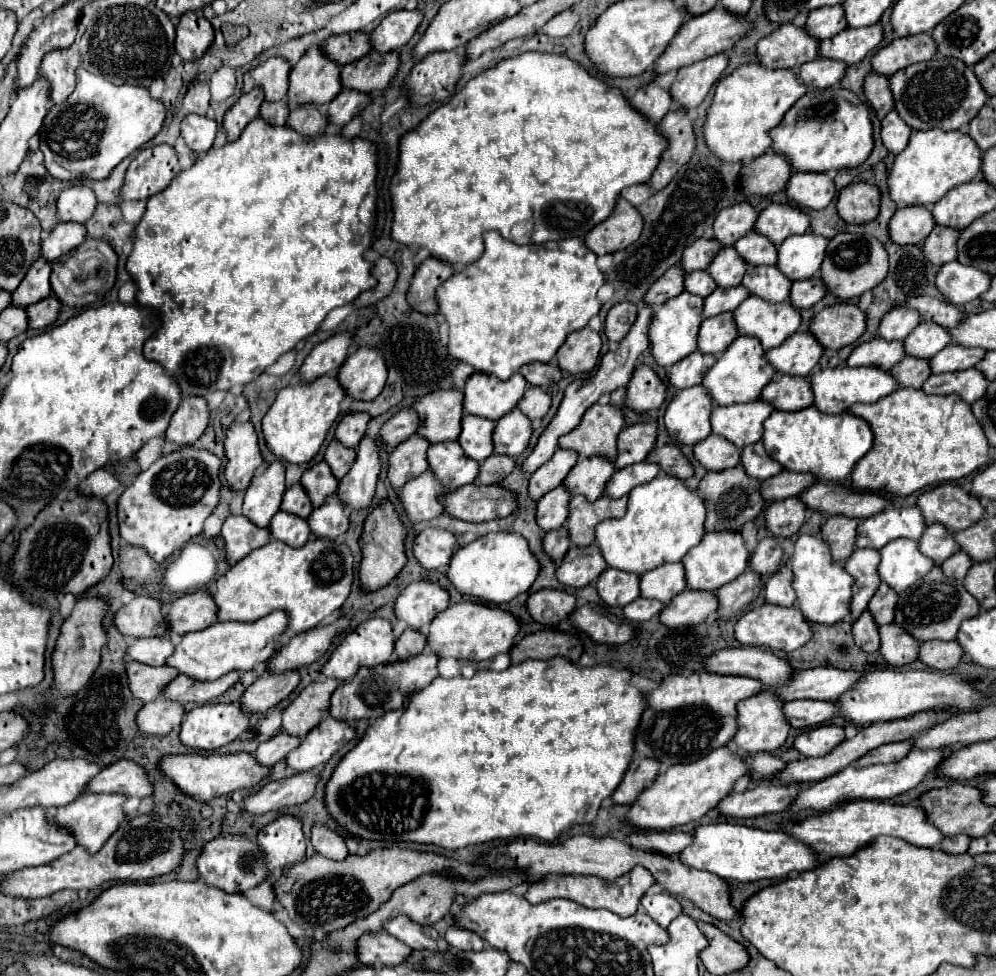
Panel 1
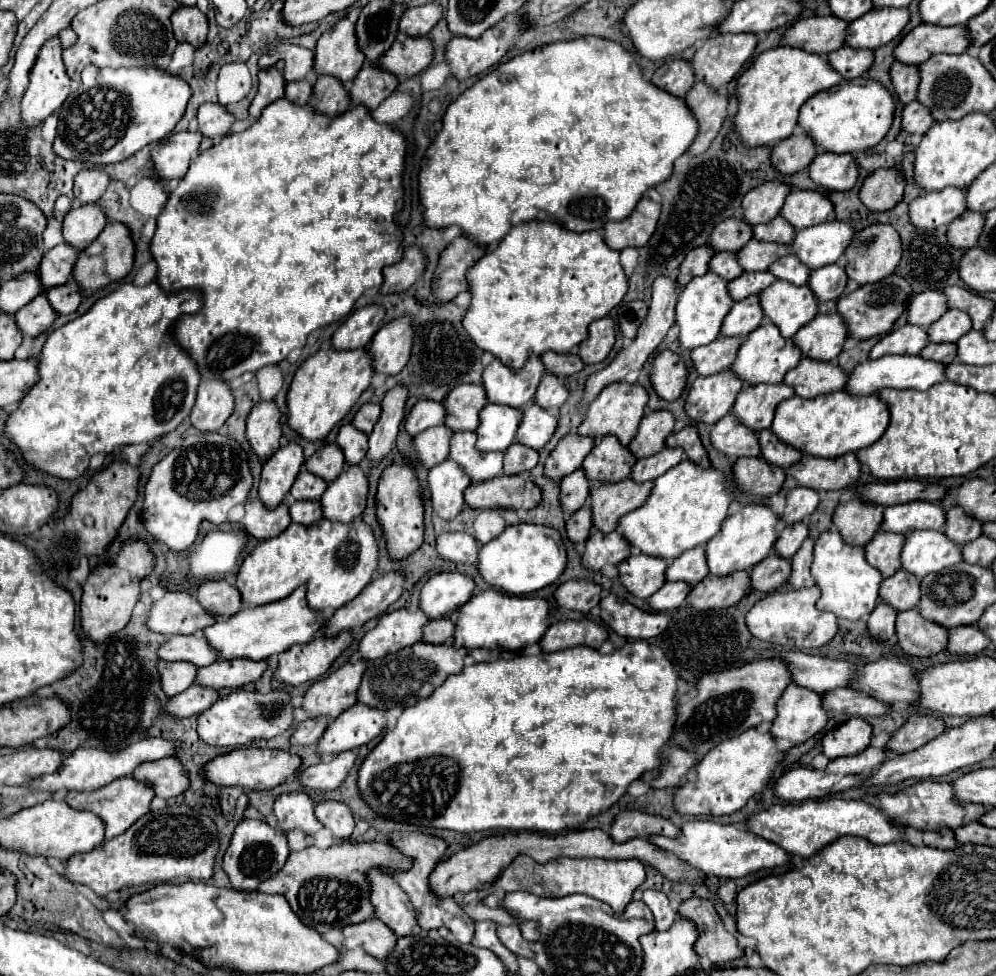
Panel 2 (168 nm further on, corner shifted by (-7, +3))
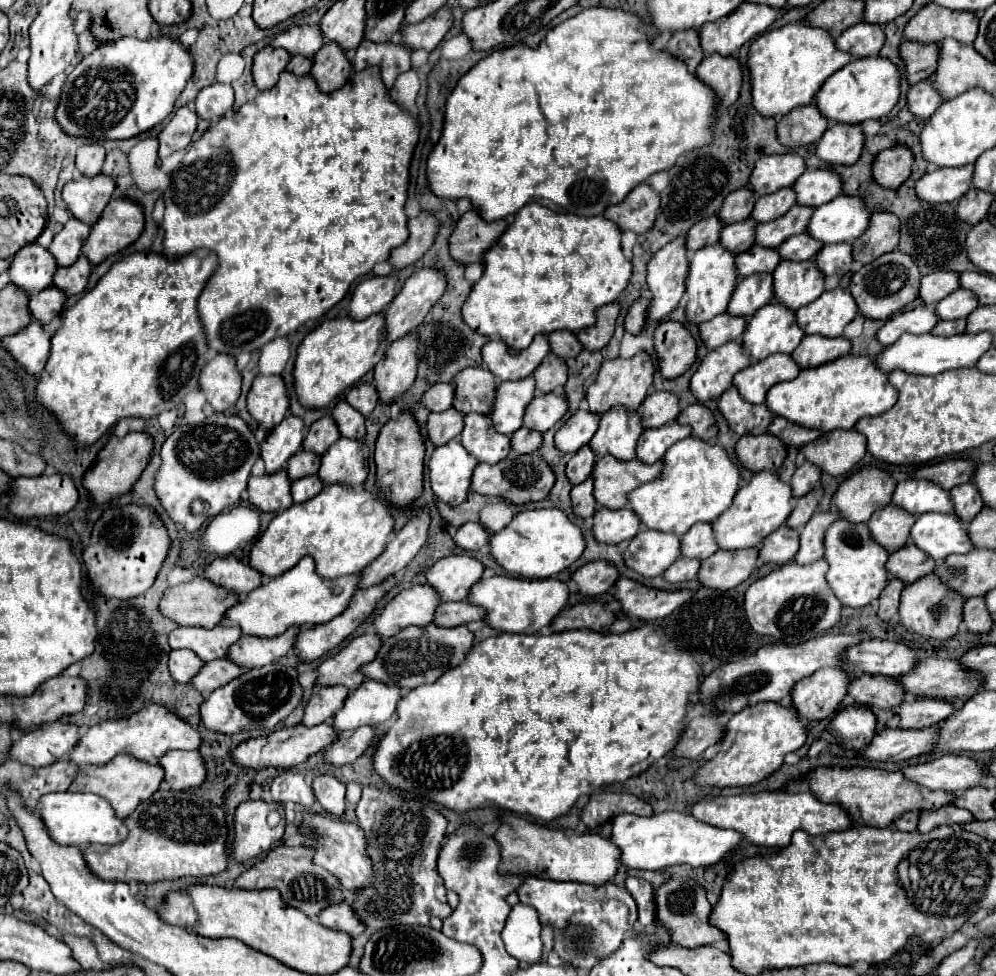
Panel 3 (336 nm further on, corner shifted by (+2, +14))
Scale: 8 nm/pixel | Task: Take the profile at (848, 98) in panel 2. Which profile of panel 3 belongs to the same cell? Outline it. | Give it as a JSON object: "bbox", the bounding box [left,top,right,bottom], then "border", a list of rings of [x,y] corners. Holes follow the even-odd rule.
{"bbox":[815,58,899,124],"border":[[[861,58],[849,62],[829,76],[821,90],[815,94],[815,106],[831,122],[843,124],[861,124],[865,120],[879,120],[887,116],[899,100],[899,70],[887,58]]]}

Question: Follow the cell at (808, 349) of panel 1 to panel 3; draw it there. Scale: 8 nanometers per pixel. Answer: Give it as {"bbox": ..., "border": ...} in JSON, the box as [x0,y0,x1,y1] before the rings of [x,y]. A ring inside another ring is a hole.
{"bbox":[797,290,857,338],"border":[[[827,290],[805,310],[797,310],[797,324],[805,334],[819,334],[827,338],[837,338],[843,328],[855,318],[857,306],[849,290]]]}

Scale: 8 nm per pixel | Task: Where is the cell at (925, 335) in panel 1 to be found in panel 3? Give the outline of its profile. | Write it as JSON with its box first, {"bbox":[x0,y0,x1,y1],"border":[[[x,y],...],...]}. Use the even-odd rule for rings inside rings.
{"bbox":[935,290,979,320],"border":[[[955,290],[949,296],[945,296],[937,306],[935,314],[941,320],[957,320],[957,318],[967,318],[975,308],[979,306],[977,296],[969,290]]]}

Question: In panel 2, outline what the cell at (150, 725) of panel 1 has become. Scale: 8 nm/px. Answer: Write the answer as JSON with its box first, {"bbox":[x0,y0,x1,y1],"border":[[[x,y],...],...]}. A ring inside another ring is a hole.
{"bbox":[166,683,220,717],"border":[[[194,683],[192,687],[188,687],[184,693],[172,697],[166,703],[166,711],[174,717],[190,717],[190,715],[198,715],[206,709],[210,709],[210,705],[220,697],[220,693],[216,689],[204,687]]]}

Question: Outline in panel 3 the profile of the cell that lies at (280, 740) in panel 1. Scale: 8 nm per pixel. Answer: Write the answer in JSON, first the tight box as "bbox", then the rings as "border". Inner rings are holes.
{"bbox":[301,686,349,726],"border":[[[325,686],[315,690],[315,694],[309,698],[305,706],[305,714],[301,724],[303,726],[315,726],[321,722],[331,722],[333,714],[343,706],[343,700],[347,698],[349,690],[345,686]]]}

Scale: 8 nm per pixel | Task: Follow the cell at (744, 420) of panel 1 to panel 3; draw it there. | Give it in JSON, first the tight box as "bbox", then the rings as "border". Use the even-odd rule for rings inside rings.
{"bbox":[733,354,799,404],"border":[[[779,354],[773,358],[765,358],[765,362],[755,362],[749,368],[737,372],[737,376],[733,378],[733,386],[749,404],[763,404],[765,394],[771,386],[785,380],[793,380],[797,374],[799,368],[791,360],[791,356]]]}

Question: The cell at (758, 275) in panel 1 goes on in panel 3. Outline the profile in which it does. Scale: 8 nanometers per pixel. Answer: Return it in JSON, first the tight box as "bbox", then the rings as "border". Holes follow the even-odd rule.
{"bbox":[777,234,821,262],"border":[[[797,234],[789,240],[785,240],[777,252],[783,260],[793,260],[793,262],[805,262],[805,260],[811,260],[817,250],[821,248],[821,244],[813,242],[813,238],[809,238],[809,234]]]}

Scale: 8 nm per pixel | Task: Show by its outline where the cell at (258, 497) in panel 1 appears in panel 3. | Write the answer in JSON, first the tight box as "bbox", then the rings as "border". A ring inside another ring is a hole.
{"bbox":[261,416,305,474],"border":[[[287,416],[267,434],[267,438],[261,442],[261,458],[265,462],[267,474],[283,470],[287,460],[301,448],[303,428],[305,426],[301,418]]]}

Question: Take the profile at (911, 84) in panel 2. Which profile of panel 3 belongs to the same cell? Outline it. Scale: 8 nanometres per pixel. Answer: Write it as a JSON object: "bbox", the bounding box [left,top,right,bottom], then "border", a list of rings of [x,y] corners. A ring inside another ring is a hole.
{"bbox":[899,40,937,86],"border":[[[903,40],[899,46],[901,60],[905,62],[905,74],[909,86],[925,80],[937,68],[937,44],[917,44]]]}

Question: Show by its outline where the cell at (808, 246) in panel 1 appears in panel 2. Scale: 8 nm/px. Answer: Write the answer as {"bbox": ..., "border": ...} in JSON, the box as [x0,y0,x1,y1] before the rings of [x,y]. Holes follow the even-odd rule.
{"bbox":[792,219,856,269],"border":[[[828,219],[816,227],[800,229],[792,243],[794,255],[810,269],[836,263],[848,249],[854,233],[856,229],[852,223],[838,219]]]}

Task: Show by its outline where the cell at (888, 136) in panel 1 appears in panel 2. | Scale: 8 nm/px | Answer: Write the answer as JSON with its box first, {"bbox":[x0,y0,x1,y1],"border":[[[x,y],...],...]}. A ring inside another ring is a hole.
{"bbox":[902,101,934,135],"border":[[[912,101],[902,111],[902,129],[908,133],[920,133],[924,135],[934,125],[934,117],[930,117],[930,111],[924,109],[922,103]]]}

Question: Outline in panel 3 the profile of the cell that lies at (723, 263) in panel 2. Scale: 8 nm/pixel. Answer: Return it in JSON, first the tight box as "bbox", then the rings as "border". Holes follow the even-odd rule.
{"bbox":[721,218,757,254],"border":[[[751,218],[737,222],[737,224],[729,224],[723,226],[721,230],[721,246],[733,254],[741,254],[745,250],[749,250],[753,246],[753,226],[757,222],[753,222]]]}

